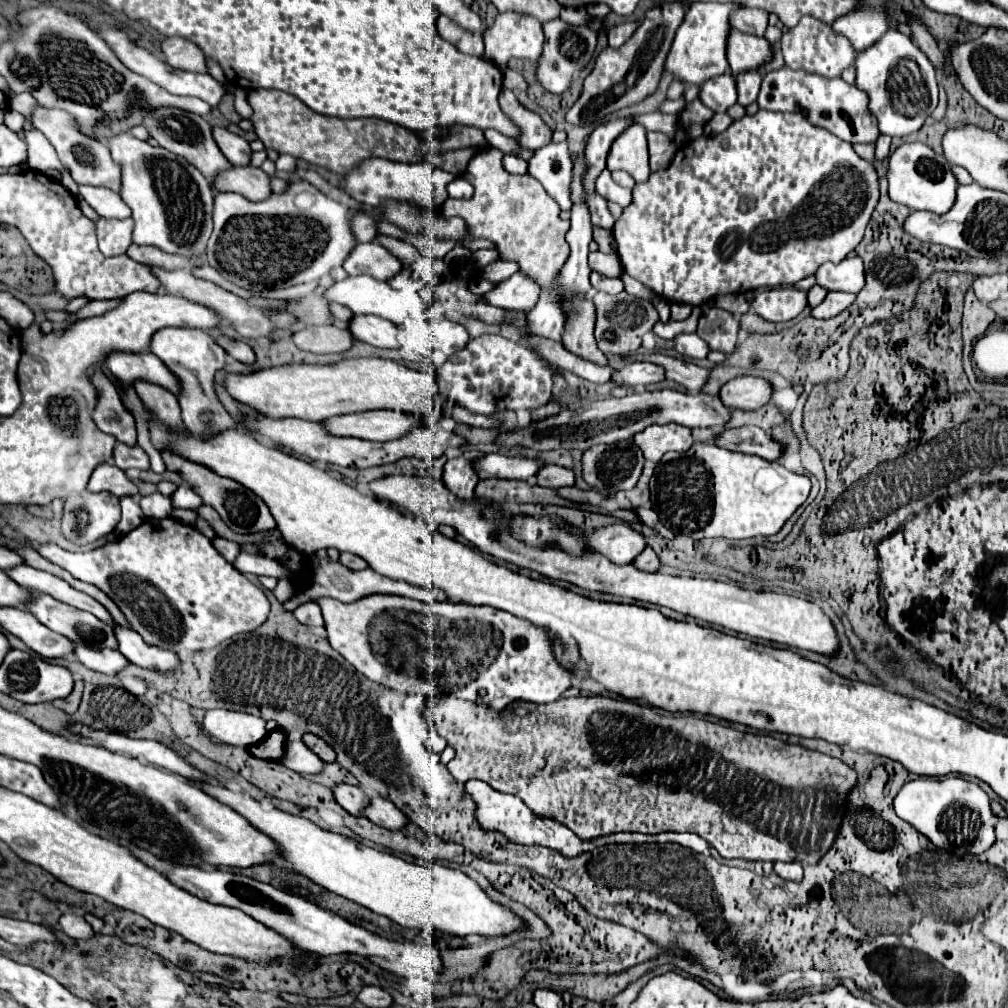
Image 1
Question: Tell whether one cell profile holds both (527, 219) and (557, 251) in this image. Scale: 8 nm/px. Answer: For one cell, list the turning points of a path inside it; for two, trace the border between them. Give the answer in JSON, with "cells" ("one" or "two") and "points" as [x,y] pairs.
{"cells":"one","points":[[551,251]]}

